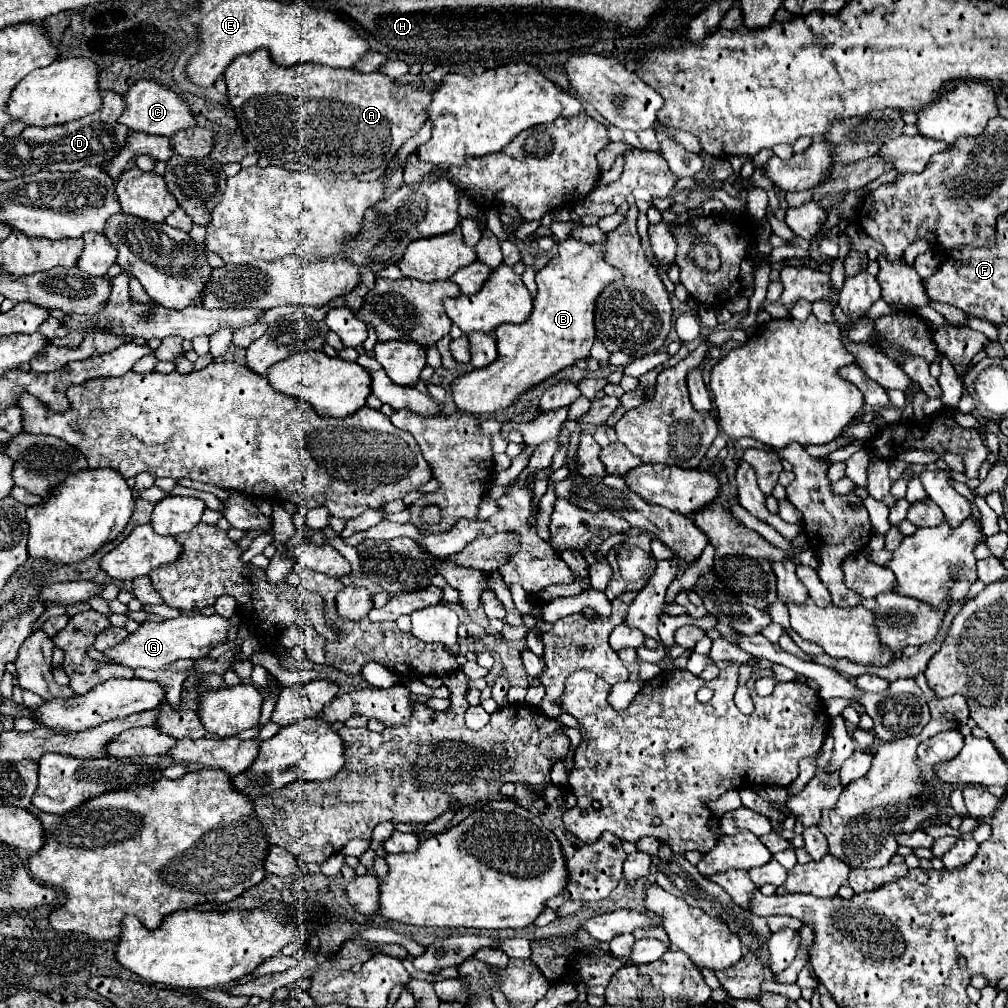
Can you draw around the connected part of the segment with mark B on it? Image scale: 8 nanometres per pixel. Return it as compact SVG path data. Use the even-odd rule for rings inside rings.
M572 236L560 242L558 250L558 258L536 276L538 296L530 318L518 326L500 324L500 328L496 328L498 358L490 366L466 372L452 382L452 400L458 410L470 414L494 414L506 410L526 390L590 356L590 348L596 340L596 296L606 284L620 278L620 270L606 264L592 244Z

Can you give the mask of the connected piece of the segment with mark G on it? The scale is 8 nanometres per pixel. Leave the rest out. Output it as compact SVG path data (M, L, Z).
M194 614L194 616L178 616L174 620L166 620L166 622L142 622L138 626L136 632L130 632L126 636L124 642L106 648L104 656L110 658L110 662L114 664L124 664L130 666L132 670L136 668L148 668L148 670L168 670L170 664L178 662L178 660L196 660L202 656L208 656L210 648L214 648L218 642L226 640L226 632L228 632L230 620L212 614L212 616L202 616L202 614Z

